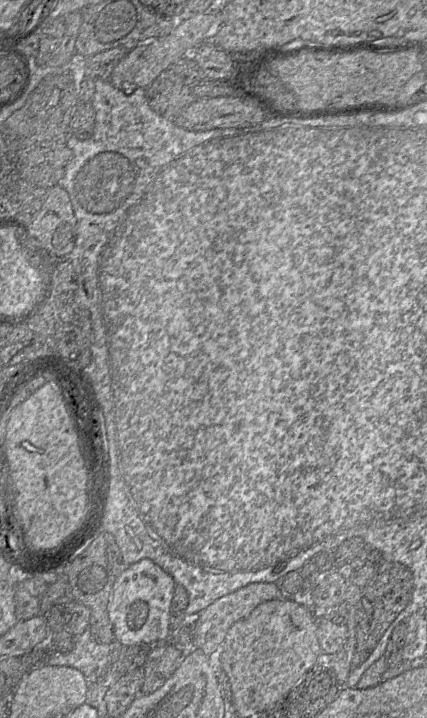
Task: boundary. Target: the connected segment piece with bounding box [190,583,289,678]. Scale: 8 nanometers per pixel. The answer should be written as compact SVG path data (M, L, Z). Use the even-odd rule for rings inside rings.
M252 583L231 594L219 598L205 610L190 616L194 620L193 647L201 649L209 656L211 665L219 677L220 652L229 629L238 621L249 616L261 603L271 600L281 600L287 597L275 583Z

